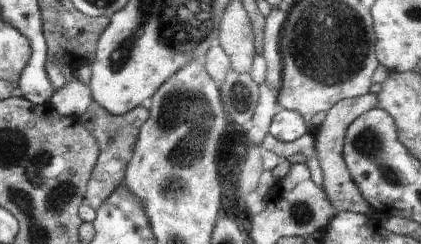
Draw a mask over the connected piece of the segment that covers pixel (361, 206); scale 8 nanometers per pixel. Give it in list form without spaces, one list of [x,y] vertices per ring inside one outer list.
[[[368,93],[356,98],[342,99],[340,102],[336,102],[336,104],[328,110],[324,122],[313,130],[316,157],[318,158],[318,162],[320,162],[323,172],[325,194],[329,202],[332,203],[335,210],[338,212],[350,211],[364,215],[374,214],[374,208],[362,198],[362,194],[357,190],[342,153],[347,128],[358,116],[362,116],[362,114],[368,112],[368,110],[376,107],[376,104],[378,104],[378,98],[376,98],[376,96],[378,96],[378,94]]]

